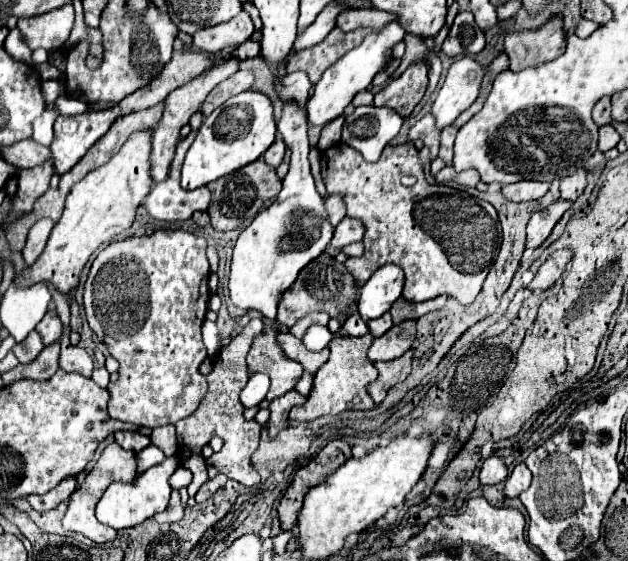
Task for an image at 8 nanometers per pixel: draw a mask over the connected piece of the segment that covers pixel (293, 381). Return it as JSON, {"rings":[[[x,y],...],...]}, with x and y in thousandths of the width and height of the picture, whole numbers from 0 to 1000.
{"rings":[[[420,581],[417,592],[420,595],[404,602],[398,627],[392,635],[392,645],[395,645],[398,667],[417,663],[430,670],[433,684],[424,713],[436,713],[471,692],[484,656],[475,645],[455,638],[452,624],[443,617],[443,606],[439,606],[439,595],[446,592],[443,581]]]}

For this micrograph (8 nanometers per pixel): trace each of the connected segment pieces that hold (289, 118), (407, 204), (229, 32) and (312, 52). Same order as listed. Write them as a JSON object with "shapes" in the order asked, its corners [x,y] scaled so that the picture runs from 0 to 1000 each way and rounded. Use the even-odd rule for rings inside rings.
{"shapes":[[[[452,185],[452,203],[443,217],[443,235],[449,239],[452,257],[465,267],[462,303],[449,321],[449,339],[443,353],[420,378],[414,378],[404,396],[379,421],[366,467],[363,524],[369,542],[385,553],[411,553],[420,567],[433,570],[439,569],[449,524],[471,503],[475,485],[519,446],[532,417],[529,399],[522,396],[516,357],[510,353],[500,332],[500,317],[494,310],[494,260],[487,232],[487,196],[475,193],[471,185]]],[[[656,253],[640,260],[615,260],[602,289],[583,289],[576,275],[551,257],[535,257],[513,275],[513,317],[519,328],[522,346],[545,342],[554,367],[554,385],[567,385],[580,396],[580,453],[570,460],[554,460],[551,478],[570,503],[583,503],[605,474],[611,471],[634,471],[646,488],[643,506],[643,531],[653,538],[675,538],[694,531],[697,524],[713,524],[736,542],[748,542],[777,492],[780,474],[787,471],[796,431],[799,410],[793,417],[793,381],[780,367],[780,360],[761,357],[736,339],[723,339],[717,332],[688,332],[678,324],[672,307],[672,289],[666,267]],[[640,317],[662,317],[659,328],[637,328]]],[[[385,18],[379,29],[373,29],[373,36],[338,46],[338,50],[325,50],[315,61],[309,61],[309,82],[322,93],[344,96],[363,78],[392,75],[401,64],[401,57],[404,57],[404,43],[395,21]]],[[[532,50],[510,78],[475,89],[455,107],[455,128],[484,125],[497,150],[503,150],[516,125],[522,125],[541,100],[548,100],[554,89],[567,86],[583,61],[596,57],[592,50],[570,50],[561,57],[545,57],[541,50]]]]}

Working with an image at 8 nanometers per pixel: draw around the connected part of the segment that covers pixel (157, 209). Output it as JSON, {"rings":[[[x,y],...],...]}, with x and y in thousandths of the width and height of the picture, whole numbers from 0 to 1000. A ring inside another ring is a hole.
{"rings":[[[303,235],[293,250],[283,253],[280,278],[271,299],[268,321],[258,328],[245,328],[239,346],[229,357],[229,367],[236,381],[248,392],[299,392],[312,374],[328,374],[334,364],[334,339],[331,335],[312,335],[312,339],[293,339],[287,332],[287,299],[293,289],[293,275],[299,271],[303,257],[309,253],[312,235]]]}

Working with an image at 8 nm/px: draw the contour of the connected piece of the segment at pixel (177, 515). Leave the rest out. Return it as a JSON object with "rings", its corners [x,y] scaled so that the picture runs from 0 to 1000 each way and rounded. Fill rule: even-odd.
{"rings":[[[274,877],[268,906],[258,916],[248,916],[245,927],[255,934],[264,934],[264,930],[283,930],[283,927],[290,927],[290,920],[293,920],[293,902],[287,898],[287,881]]]}

